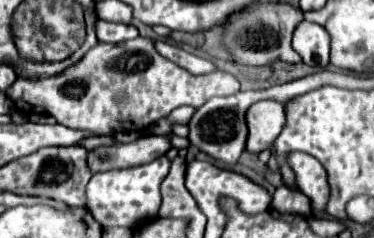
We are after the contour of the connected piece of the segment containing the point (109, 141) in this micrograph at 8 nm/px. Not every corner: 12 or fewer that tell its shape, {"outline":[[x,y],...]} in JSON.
{"outline":[[92,136],[80,142],[86,150],[112,146],[115,138]]}

